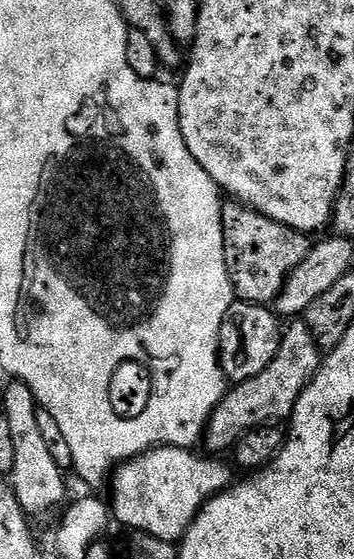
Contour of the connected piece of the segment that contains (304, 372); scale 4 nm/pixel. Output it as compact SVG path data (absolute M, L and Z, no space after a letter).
M294 320L290 325L293 326L290 329L288 326L282 332L281 346L267 371L259 371L255 379L236 382L209 416L203 445L210 449L210 454L228 454L238 439L251 431L251 427L285 423L293 416L295 403L299 403L299 395L303 395L303 391L321 368L323 354L315 343L315 335L311 335L311 327L307 327L304 320Z

